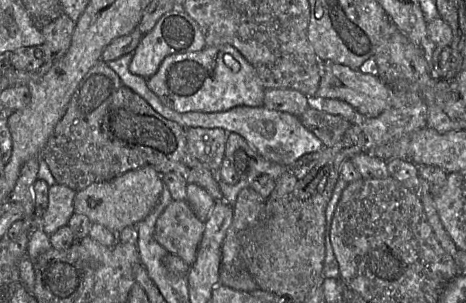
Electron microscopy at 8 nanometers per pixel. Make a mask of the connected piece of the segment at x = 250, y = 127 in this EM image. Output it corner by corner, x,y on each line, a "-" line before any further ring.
129,53
107,64
119,76
126,87
145,99
157,113
168,120
178,123
185,129
193,127
221,128
226,132
237,133
265,159
286,167
293,165
306,154
320,151
324,146
322,141
301,123
299,117
290,113
271,110
264,106
251,107
242,105
219,112
177,112
163,104
159,97
148,88
147,79
130,72
129,65
132,58
133,53

